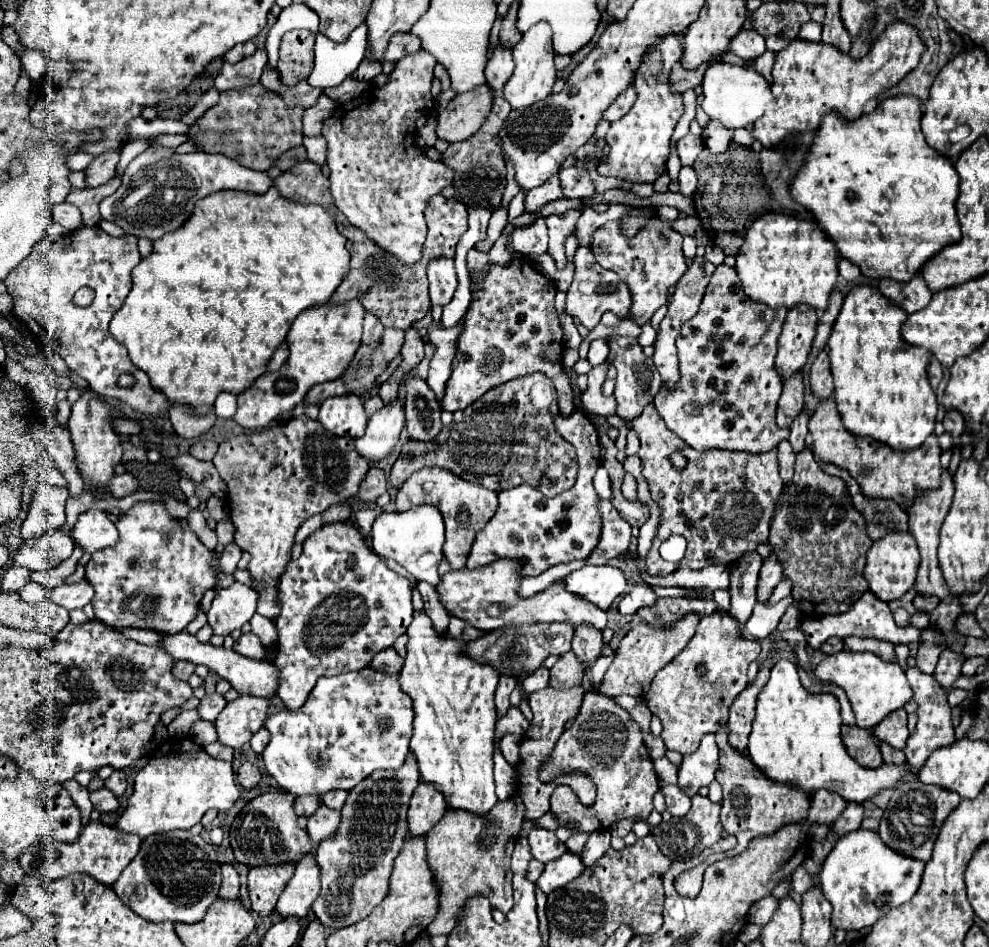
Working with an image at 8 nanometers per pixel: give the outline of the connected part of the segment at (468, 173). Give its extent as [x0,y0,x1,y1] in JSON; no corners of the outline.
[444,91,510,209]

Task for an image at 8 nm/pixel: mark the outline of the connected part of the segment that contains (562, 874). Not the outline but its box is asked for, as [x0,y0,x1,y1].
[536,851,586,893]

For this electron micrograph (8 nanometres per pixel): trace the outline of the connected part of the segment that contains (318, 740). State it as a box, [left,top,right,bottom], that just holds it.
[262,667,414,797]

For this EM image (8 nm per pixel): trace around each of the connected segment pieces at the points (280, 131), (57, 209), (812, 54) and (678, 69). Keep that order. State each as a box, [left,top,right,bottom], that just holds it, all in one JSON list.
[[186,83,302,171],[52,203,82,231],[754,21,924,147],[670,63,708,93]]

